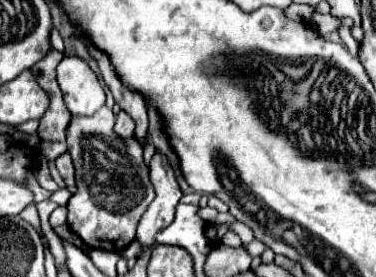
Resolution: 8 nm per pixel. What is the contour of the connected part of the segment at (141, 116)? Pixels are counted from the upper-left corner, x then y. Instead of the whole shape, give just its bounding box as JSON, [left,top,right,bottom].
[89,45,147,145]

